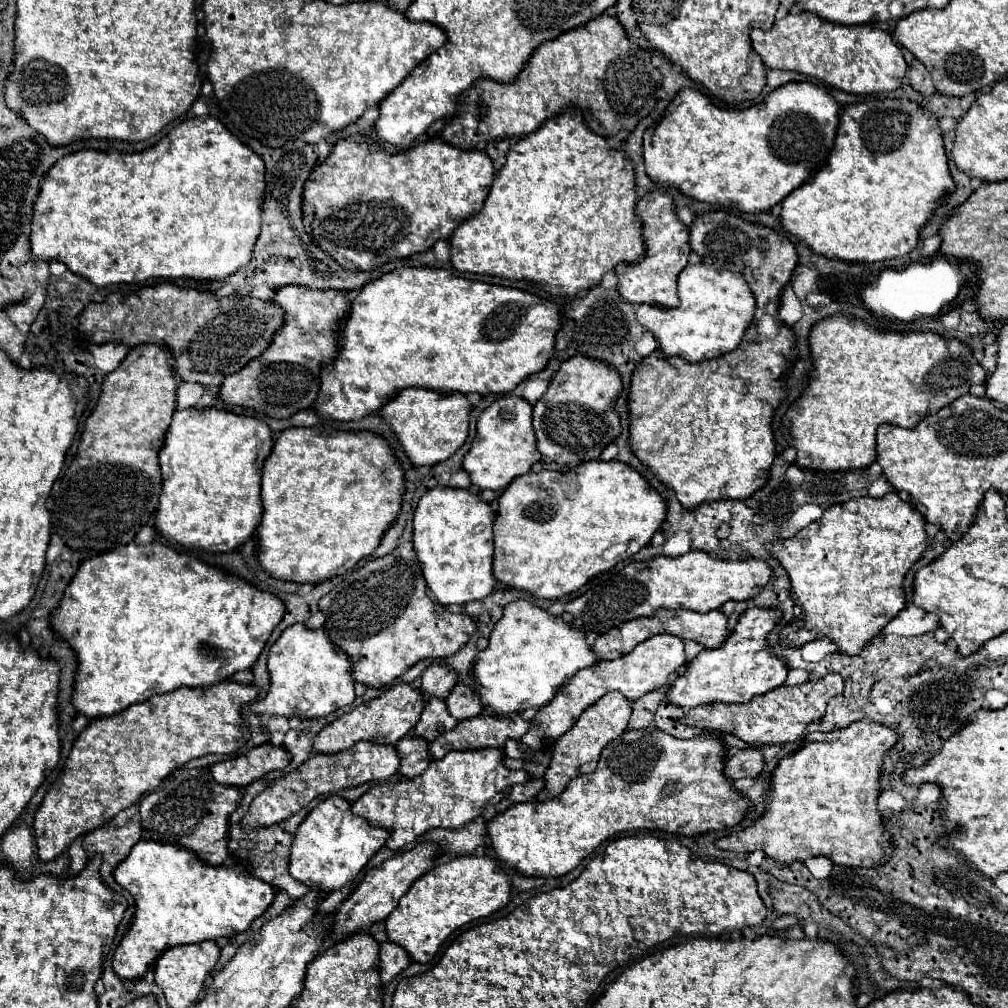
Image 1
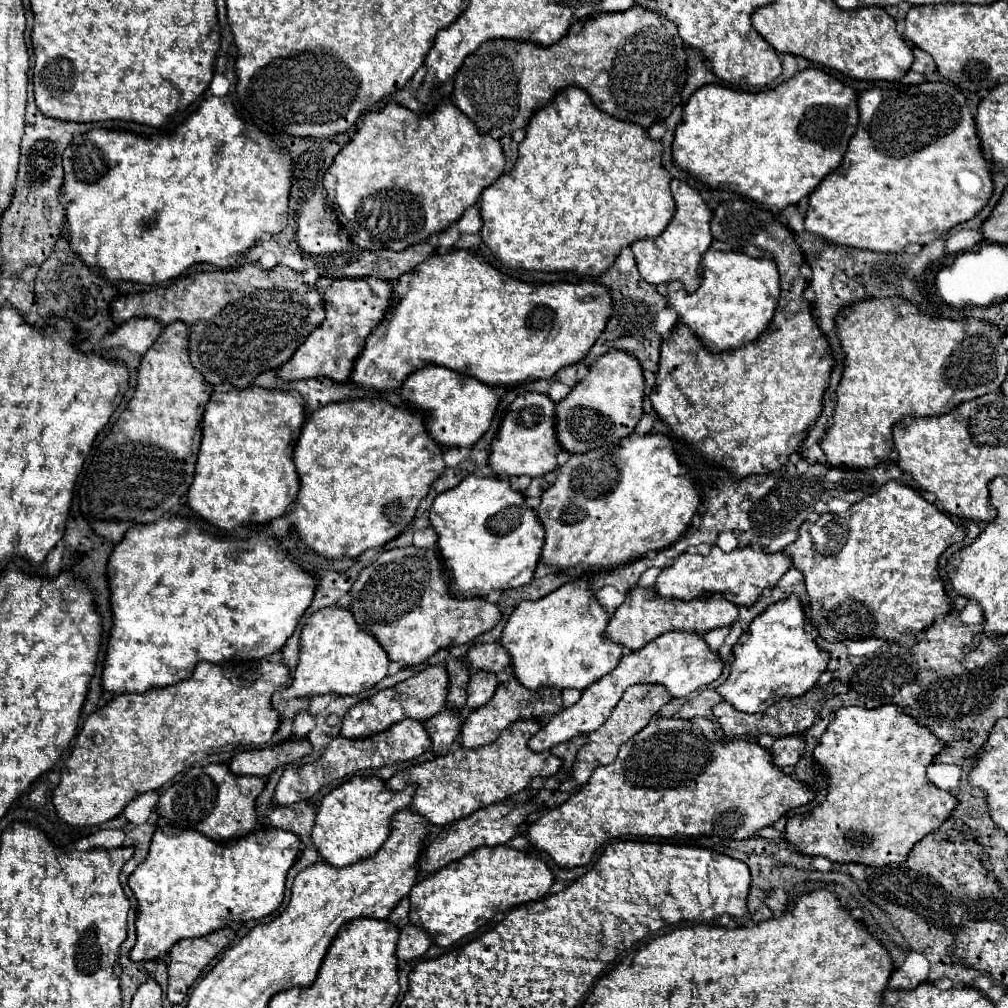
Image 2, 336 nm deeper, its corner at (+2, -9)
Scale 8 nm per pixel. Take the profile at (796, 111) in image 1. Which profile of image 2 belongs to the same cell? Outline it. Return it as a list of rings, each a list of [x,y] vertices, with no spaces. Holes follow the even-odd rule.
[[[804,69],[786,83],[760,93],[740,93],[710,83],[700,87],[682,111],[682,121],[674,131],[672,161],[678,169],[690,173],[708,187],[732,191],[768,205],[774,211],[782,211],[788,205],[796,205],[802,197],[808,197],[828,171],[840,165],[852,137],[852,109],[856,129],[856,91],[822,69]]]

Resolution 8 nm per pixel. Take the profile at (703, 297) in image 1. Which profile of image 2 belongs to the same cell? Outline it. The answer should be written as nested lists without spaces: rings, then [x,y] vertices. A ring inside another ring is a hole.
[[[710,249],[702,257],[700,287],[688,295],[680,293],[680,285],[668,285],[664,299],[706,349],[724,353],[754,341],[770,325],[778,297],[778,269],[772,259],[752,259],[744,253],[720,253]]]

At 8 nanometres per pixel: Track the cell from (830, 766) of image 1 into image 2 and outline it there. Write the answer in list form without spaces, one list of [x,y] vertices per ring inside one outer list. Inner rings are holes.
[[[882,705],[876,709],[840,707],[822,735],[822,743],[814,749],[814,759],[826,777],[828,795],[810,815],[794,815],[788,819],[784,831],[786,841],[802,855],[822,855],[834,863],[860,863],[868,867],[902,863],[922,837],[936,831],[950,817],[958,803],[954,795],[926,781],[926,767],[940,749],[942,741],[912,721],[912,717],[896,705]]]

